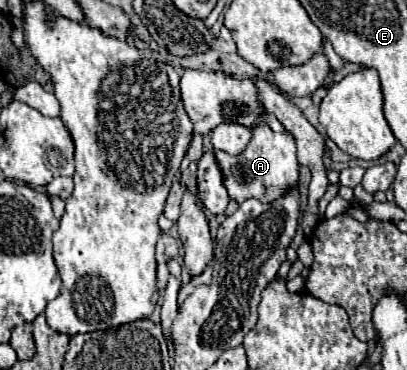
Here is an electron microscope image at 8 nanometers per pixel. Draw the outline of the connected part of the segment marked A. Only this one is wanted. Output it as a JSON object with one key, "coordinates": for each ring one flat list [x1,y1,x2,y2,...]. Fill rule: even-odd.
{"coordinates":[[259,123,253,129,253,139,249,141,247,149,241,155,227,155,225,151,213,151,223,171,223,185,227,187,229,199,237,201,239,205,247,197,255,197,261,203,271,203,283,197,289,189,293,189,299,181,299,163,295,155,295,139,291,133,275,133,269,125]]}

